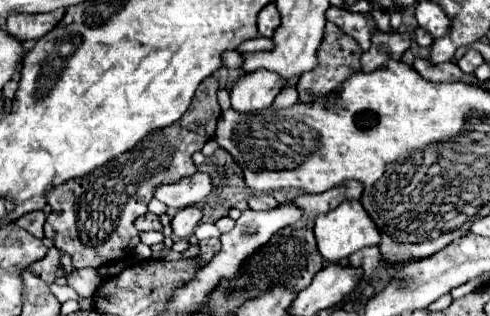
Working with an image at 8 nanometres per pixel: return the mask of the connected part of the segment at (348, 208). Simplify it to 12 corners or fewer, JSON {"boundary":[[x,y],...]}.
{"boundary":[[346,200],[314,224],[318,250],[340,262],[380,244],[360,200]]}

